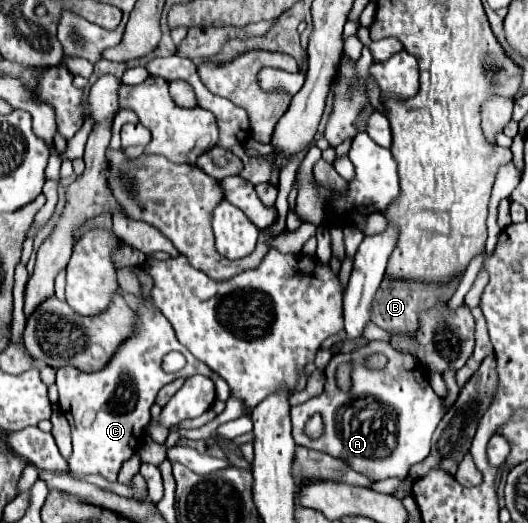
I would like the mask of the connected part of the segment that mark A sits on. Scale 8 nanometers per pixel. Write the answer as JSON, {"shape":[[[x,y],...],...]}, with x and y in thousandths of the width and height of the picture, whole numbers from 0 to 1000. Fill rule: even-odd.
{"shape":[[[701,652],[659,679],[636,675],[614,713],[614,751],[553,778],[553,828],[561,851],[648,878],[663,897],[693,908],[701,920],[735,912],[769,916],[773,897],[811,874],[818,828],[841,797],[841,767],[818,748],[811,709],[799,706],[788,679],[750,671],[727,652]],[[705,675],[727,675],[735,683],[735,698],[723,709],[689,702],[693,683]],[[652,690],[667,690],[663,748],[648,748],[636,736],[636,702]],[[591,793],[606,793],[614,805],[614,828],[602,839],[587,839],[576,828],[576,816]]]}

